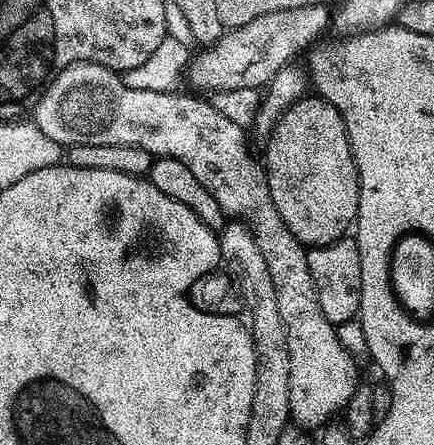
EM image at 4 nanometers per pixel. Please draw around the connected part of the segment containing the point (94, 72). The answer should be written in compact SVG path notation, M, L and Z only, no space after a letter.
M80 60L49 81L36 97L37 109L31 120L62 146L139 146L154 158L179 158L203 182L211 198L219 202L226 217L249 227L267 262L267 274L271 274L275 286L275 302L279 302L279 318L283 318L283 330L287 330L287 350L291 354L289 415L296 427L320 429L336 417L336 412L338 415L344 410L351 394L355 394L359 383L357 364L337 337L338 329L319 310L315 282L311 282L307 270L306 245L298 242L295 234L287 230L287 222L279 218L279 210L271 202L264 167L258 157L256 160L249 153L246 129L231 122L208 99L192 95L184 96L181 90L129 89L122 73L93 60Z

